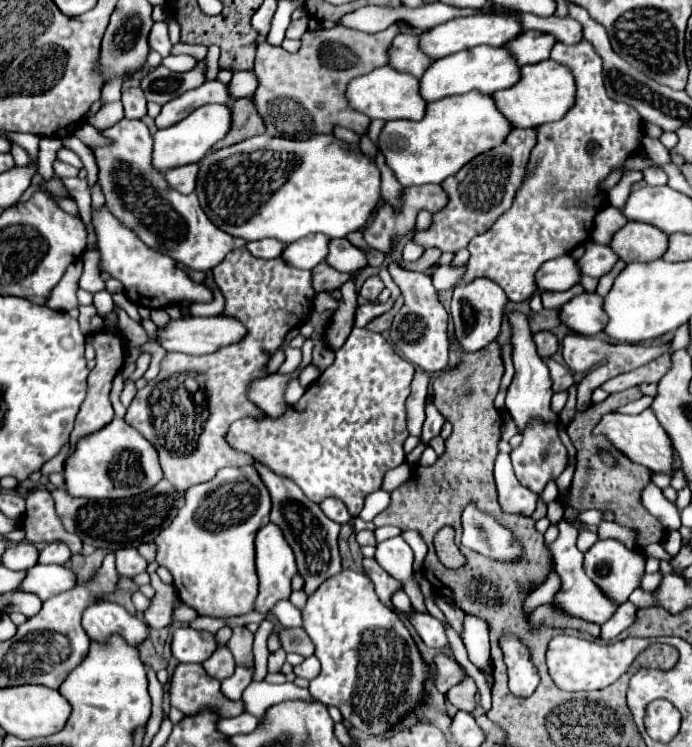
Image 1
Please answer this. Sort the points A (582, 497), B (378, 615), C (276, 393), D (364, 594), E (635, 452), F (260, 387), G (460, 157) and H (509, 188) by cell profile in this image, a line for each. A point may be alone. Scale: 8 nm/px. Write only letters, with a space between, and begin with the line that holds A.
A
B D
C F
E
G
H

